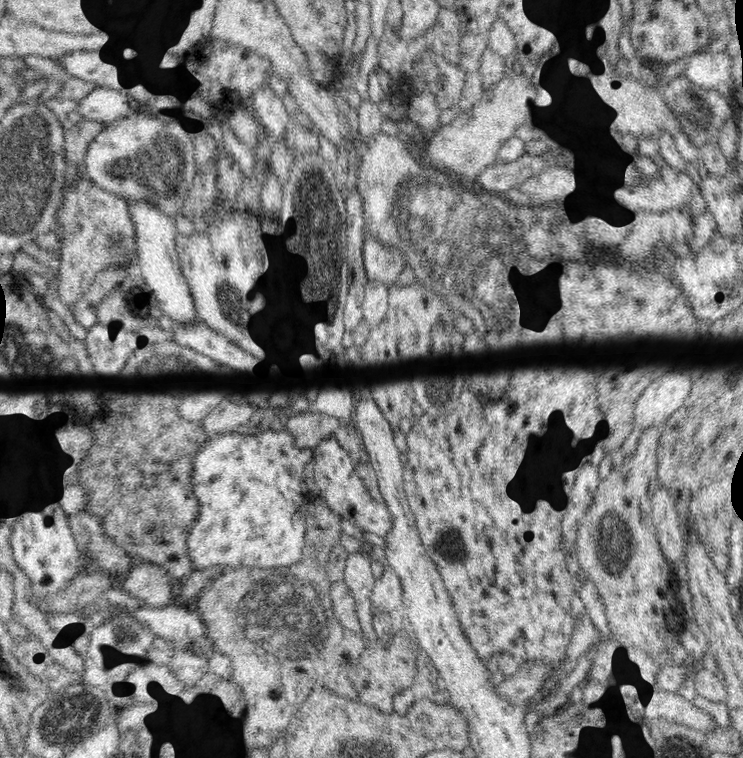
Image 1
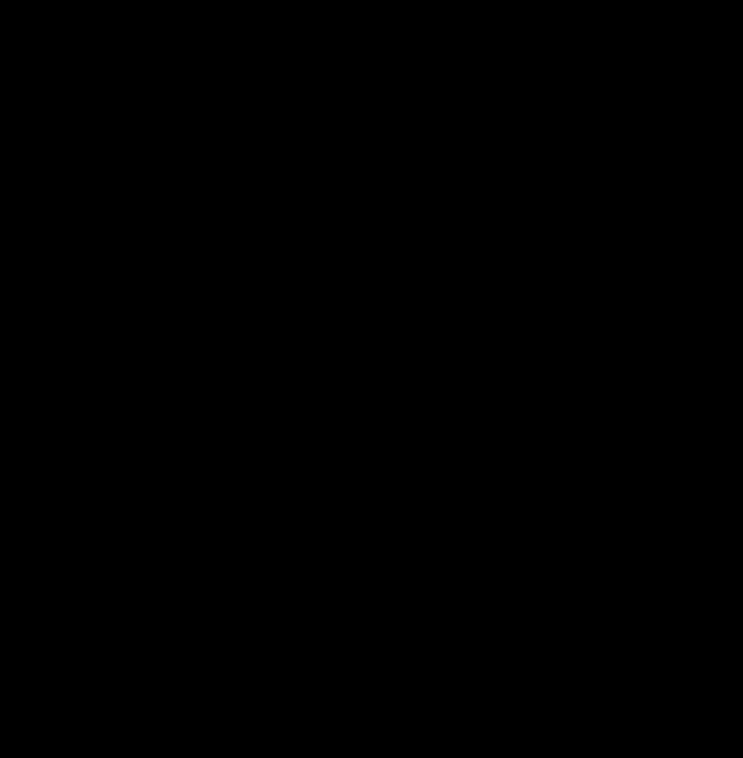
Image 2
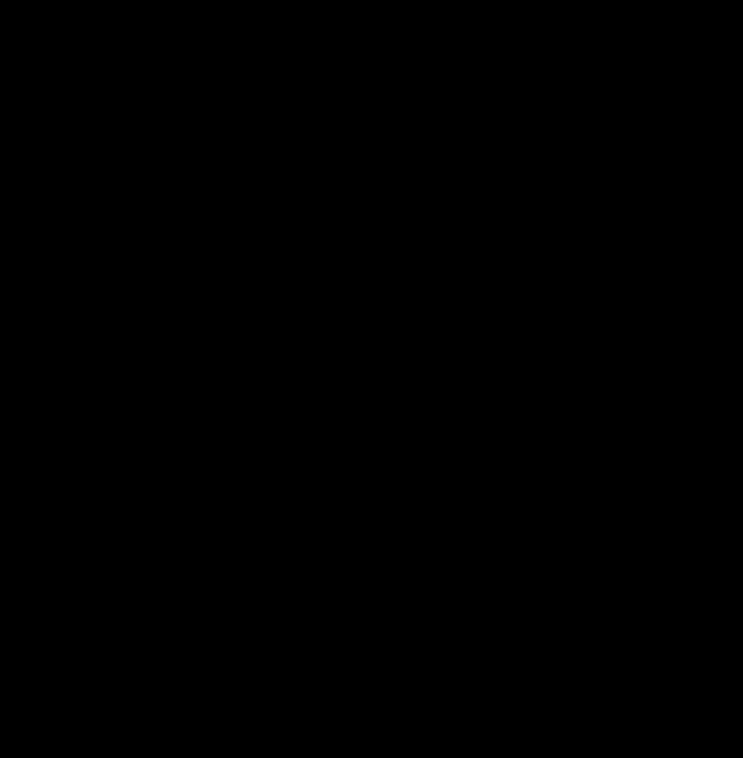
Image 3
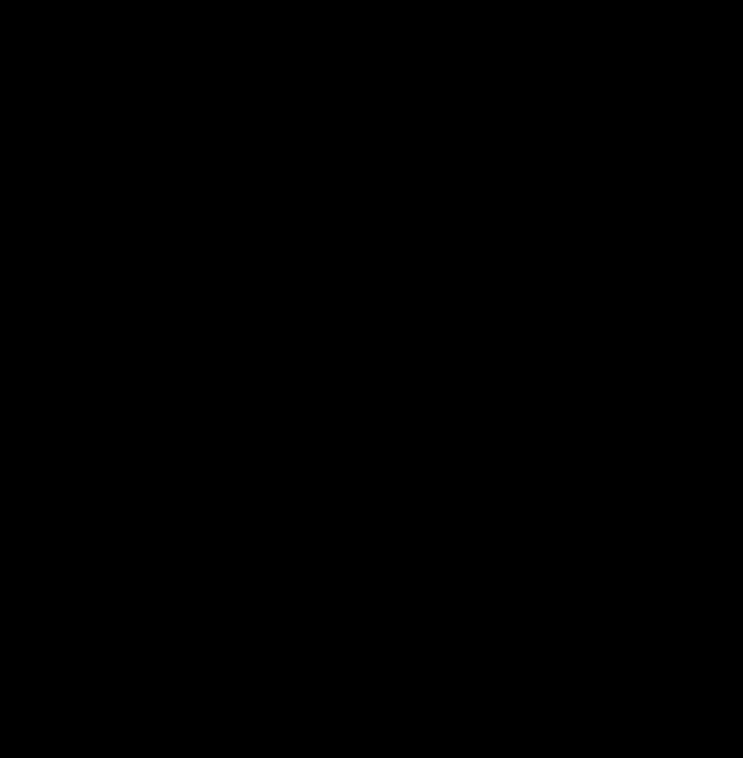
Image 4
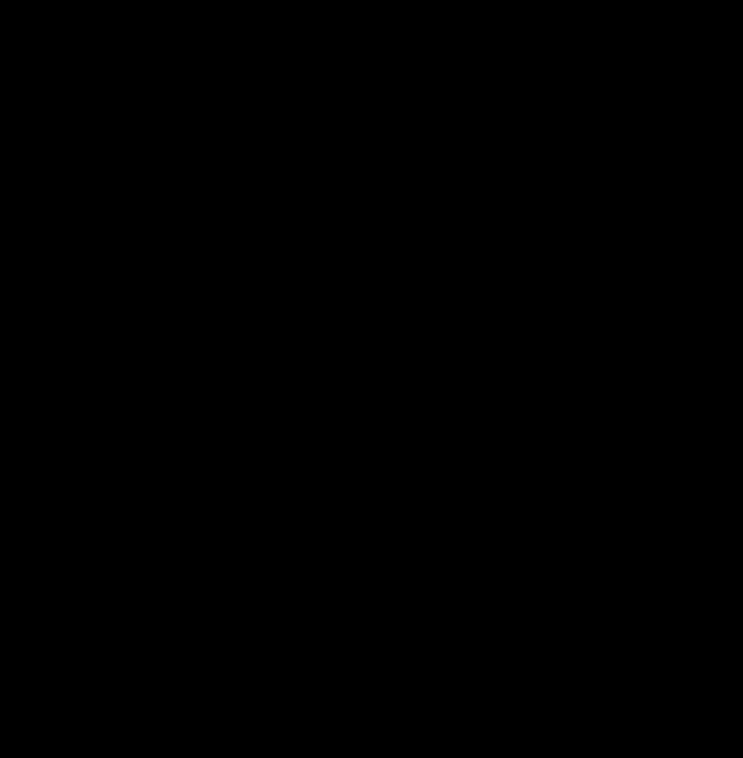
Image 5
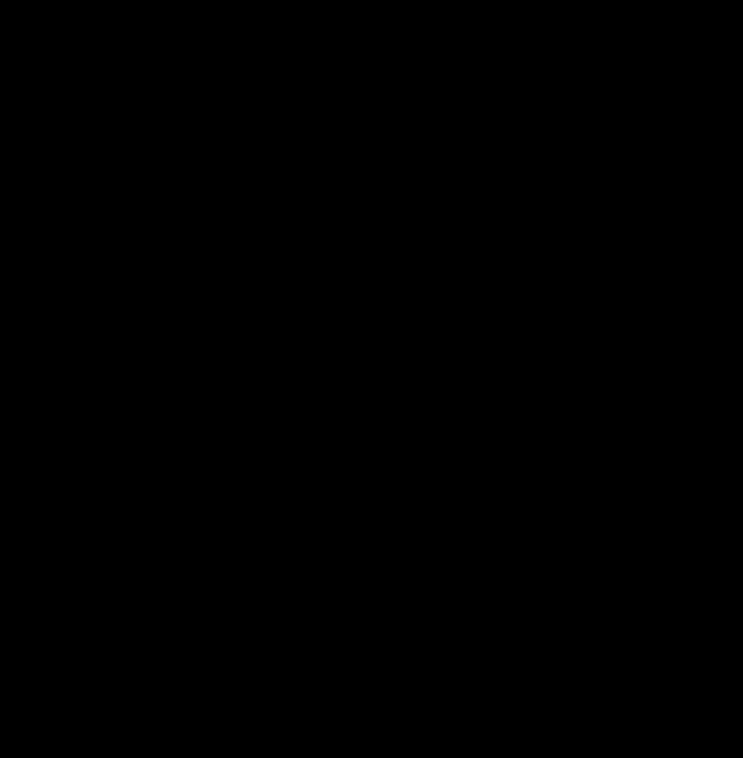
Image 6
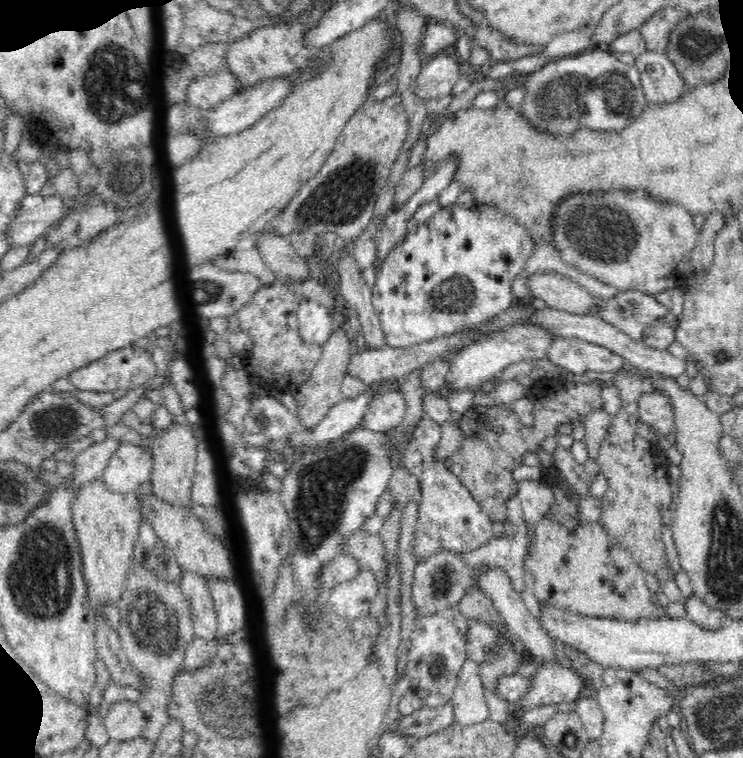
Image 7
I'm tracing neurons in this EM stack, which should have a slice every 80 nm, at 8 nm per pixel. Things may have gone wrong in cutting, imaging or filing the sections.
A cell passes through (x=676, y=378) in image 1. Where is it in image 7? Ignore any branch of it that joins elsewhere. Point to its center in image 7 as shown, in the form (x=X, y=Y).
(x=130, y=468)

